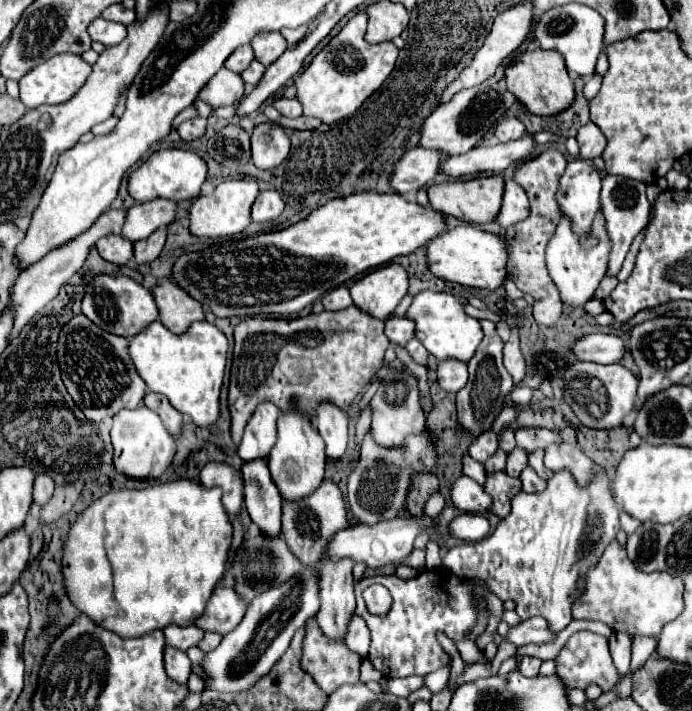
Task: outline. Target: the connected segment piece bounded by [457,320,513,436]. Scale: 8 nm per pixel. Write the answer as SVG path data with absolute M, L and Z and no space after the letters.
M479 320L481 328L485 332L483 342L479 344L475 356L469 360L469 382L463 390L457 392L457 416L463 430L477 436L479 432L485 432L491 428L493 420L499 416L509 392L513 390L511 374L503 366L503 340L495 332L495 324L491 320Z

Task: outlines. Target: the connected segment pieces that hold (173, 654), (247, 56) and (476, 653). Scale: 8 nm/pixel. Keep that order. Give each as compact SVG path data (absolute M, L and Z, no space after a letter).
M165 646L163 662L165 662L165 672L171 680L175 680L179 684L187 682L187 678L191 674L191 662L189 662L185 652L181 652L177 648L171 648L171 646Z
M243 46L243 48L237 48L237 50L225 60L225 68L233 70L233 72L243 72L243 68L247 68L247 64L251 64L251 60L253 60L251 46Z
M459 640L459 642L455 642L455 646L457 646L457 650L459 650L459 654L461 654L461 658L463 658L465 662L487 662L483 651L477 648L477 644L475 644L475 642L471 642L471 640Z

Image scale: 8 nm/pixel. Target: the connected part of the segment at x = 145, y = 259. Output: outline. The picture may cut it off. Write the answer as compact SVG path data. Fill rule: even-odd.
M157 228L147 240L135 242L135 248L133 248L135 262L137 264L153 262L161 254L161 250L165 246L165 238L167 238L167 228Z

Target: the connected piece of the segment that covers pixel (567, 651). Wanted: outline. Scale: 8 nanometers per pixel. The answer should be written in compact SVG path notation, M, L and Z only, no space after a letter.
M575 632L565 648L557 656L557 674L563 680L565 688L587 688L589 684L597 684L603 692L611 692L619 682L619 672L613 666L607 638L593 632Z

